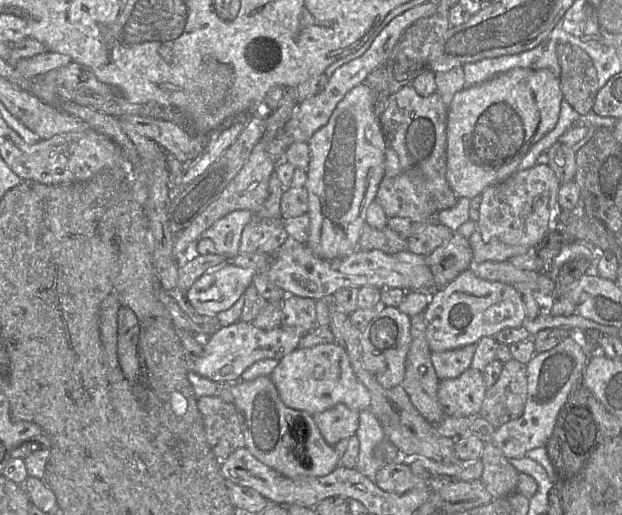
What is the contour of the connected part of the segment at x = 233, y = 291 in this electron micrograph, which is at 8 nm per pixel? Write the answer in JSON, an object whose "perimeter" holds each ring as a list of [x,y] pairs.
{"perimeter":[[[226,262],[195,281],[187,291],[187,297],[198,312],[216,315],[238,301],[257,273],[253,268]]]}

